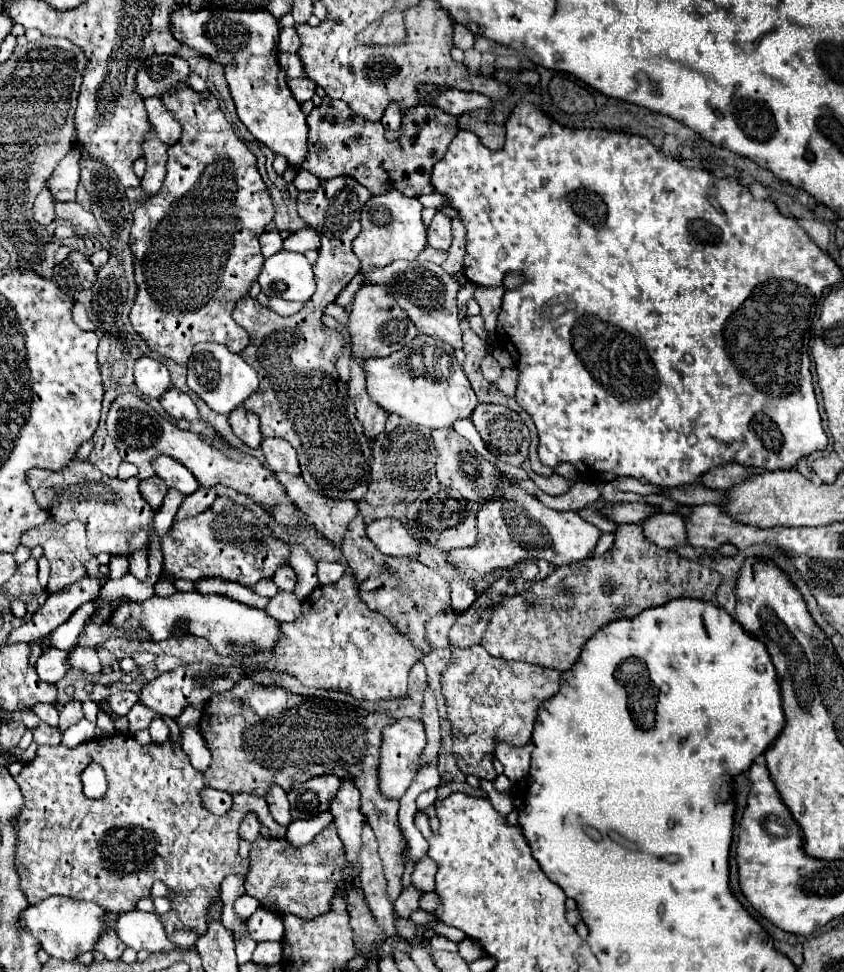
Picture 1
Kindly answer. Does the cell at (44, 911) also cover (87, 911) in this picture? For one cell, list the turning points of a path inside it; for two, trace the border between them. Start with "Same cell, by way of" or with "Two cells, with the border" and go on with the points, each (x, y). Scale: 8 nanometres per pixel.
Same cell, by way of (85, 919)

